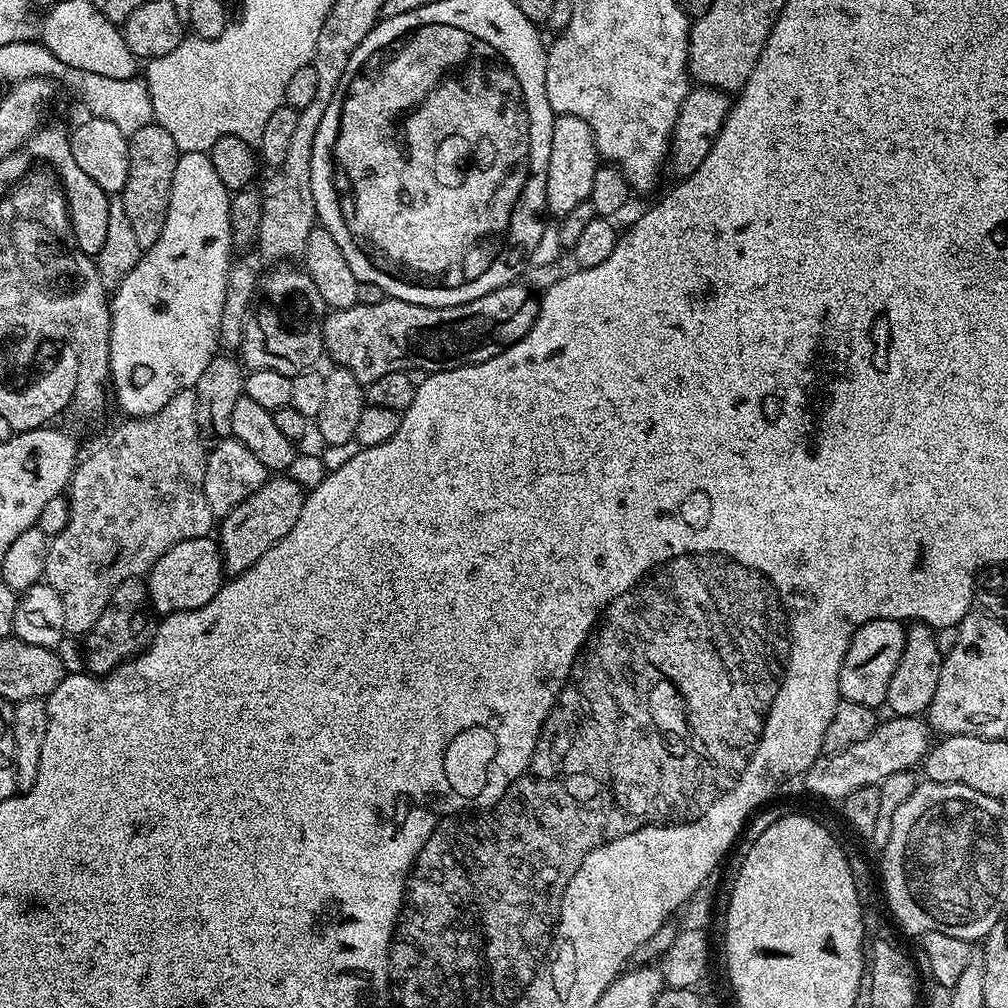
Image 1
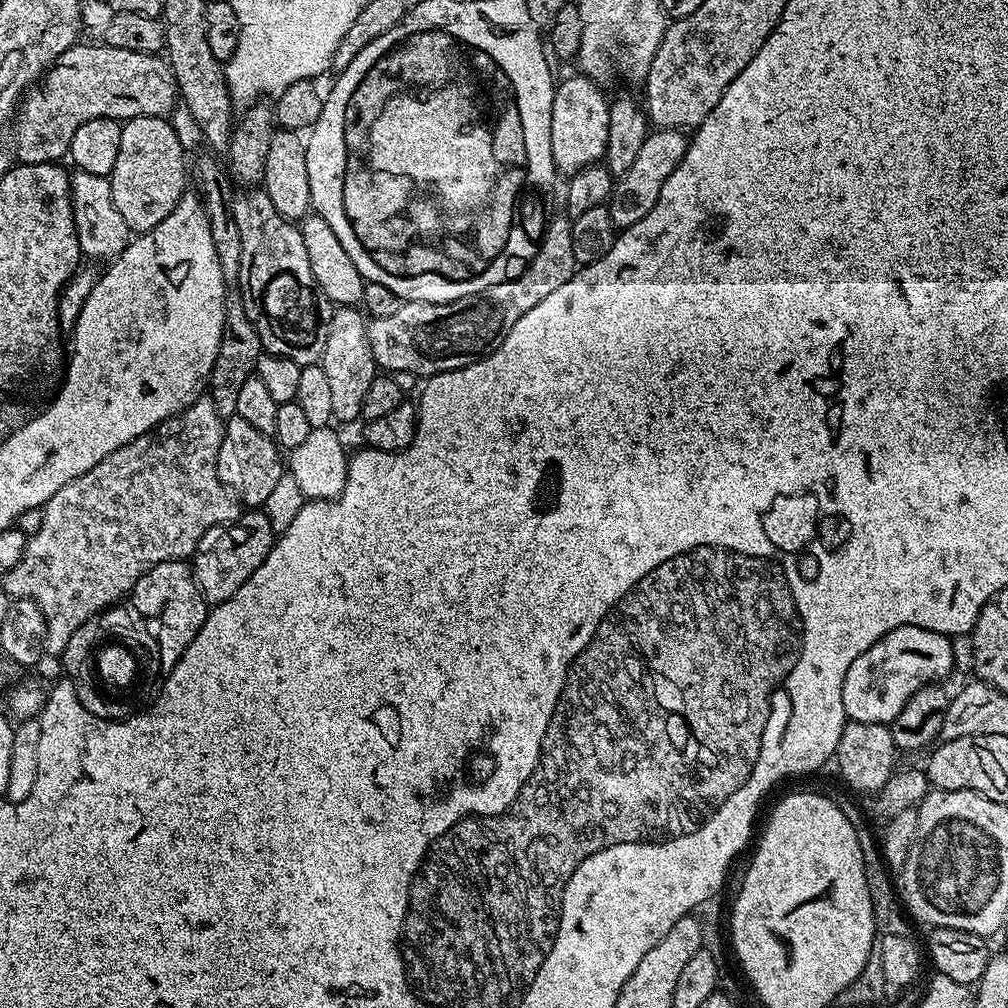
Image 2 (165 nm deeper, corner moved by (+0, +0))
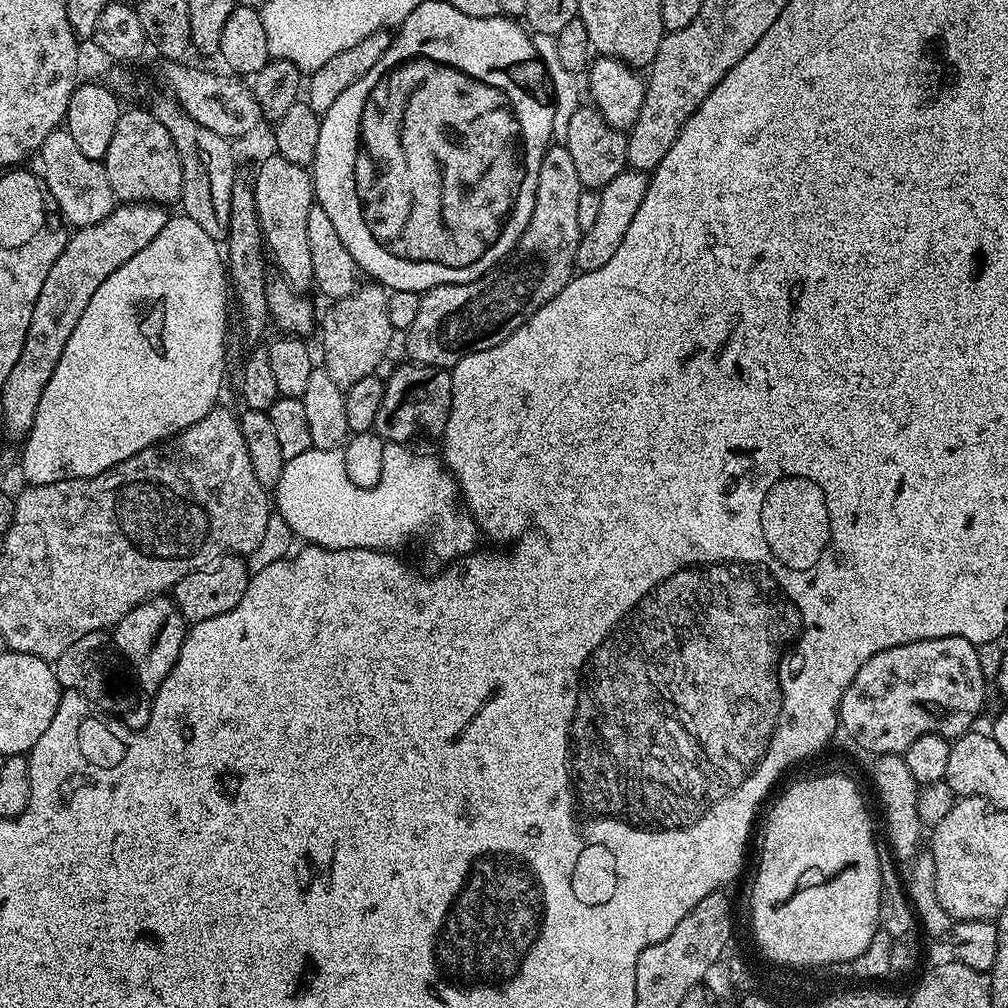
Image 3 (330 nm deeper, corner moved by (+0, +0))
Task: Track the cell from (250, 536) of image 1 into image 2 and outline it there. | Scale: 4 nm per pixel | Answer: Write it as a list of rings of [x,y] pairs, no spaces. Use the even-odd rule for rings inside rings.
[[[244,510],[240,517],[231,524],[223,525],[215,534],[203,536],[198,542],[194,555],[191,557],[192,573],[198,582],[198,590],[208,601],[209,605],[215,606],[226,602],[234,594],[238,594],[238,586],[258,570],[266,562],[273,544],[276,543],[278,534],[270,526],[270,518],[263,510]]]

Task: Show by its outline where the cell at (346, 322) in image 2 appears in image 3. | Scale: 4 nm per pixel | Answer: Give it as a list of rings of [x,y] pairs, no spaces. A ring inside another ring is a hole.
[[[368,282],[368,285],[357,287],[355,292],[351,292],[346,298],[335,301],[331,305],[332,309],[328,313],[323,313],[322,328],[324,324],[324,360],[323,368],[328,371],[330,378],[338,382],[338,386],[347,390],[354,386],[354,382],[359,382],[362,378],[373,375],[378,366],[389,355],[388,347],[392,344],[394,333],[390,326],[390,310],[386,310],[386,298],[388,292],[381,285],[375,282]]]

